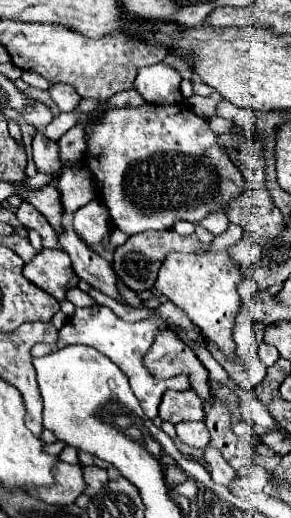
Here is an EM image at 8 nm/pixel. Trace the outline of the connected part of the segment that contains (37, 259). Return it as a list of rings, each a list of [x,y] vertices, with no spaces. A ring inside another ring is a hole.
[[[41,249],[23,267],[23,275],[57,301],[63,301],[67,289],[77,287],[79,283],[79,277],[71,267],[71,259],[67,259],[63,249]]]

